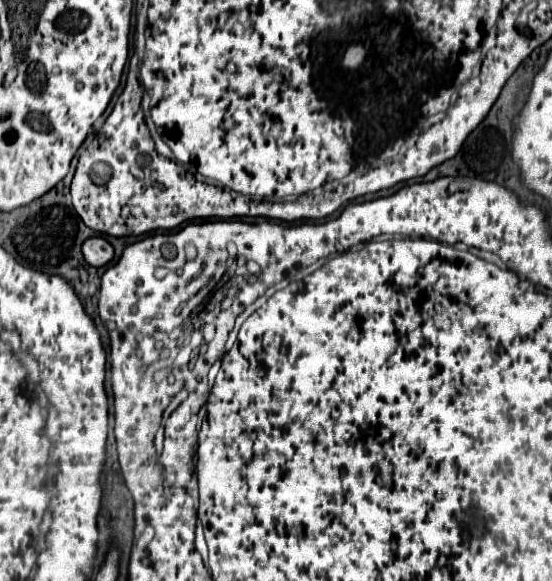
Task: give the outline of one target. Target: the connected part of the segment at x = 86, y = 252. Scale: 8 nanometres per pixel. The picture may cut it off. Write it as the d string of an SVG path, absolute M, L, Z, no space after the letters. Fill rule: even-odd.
M89 237L83 241L83 257L89 265L101 267L113 259L113 247L103 237Z

